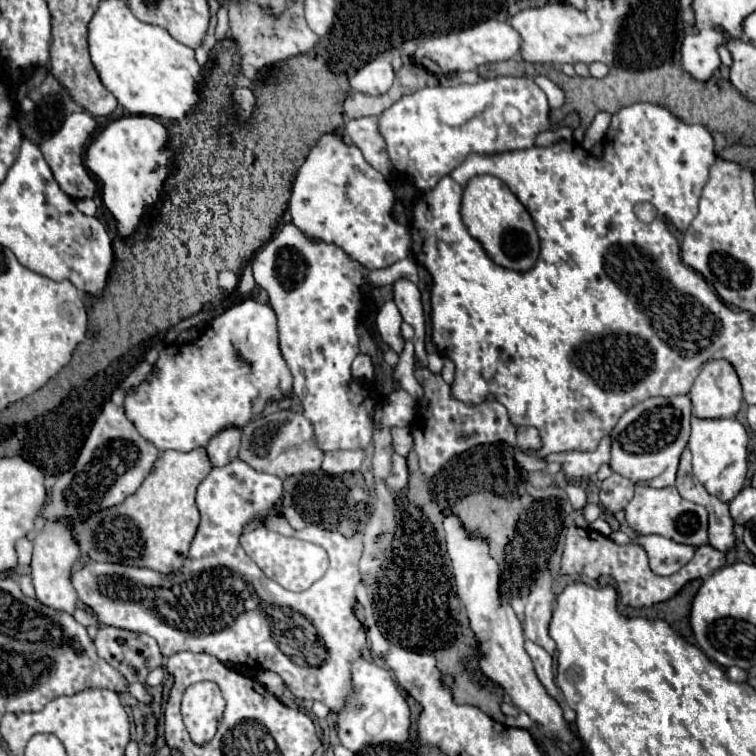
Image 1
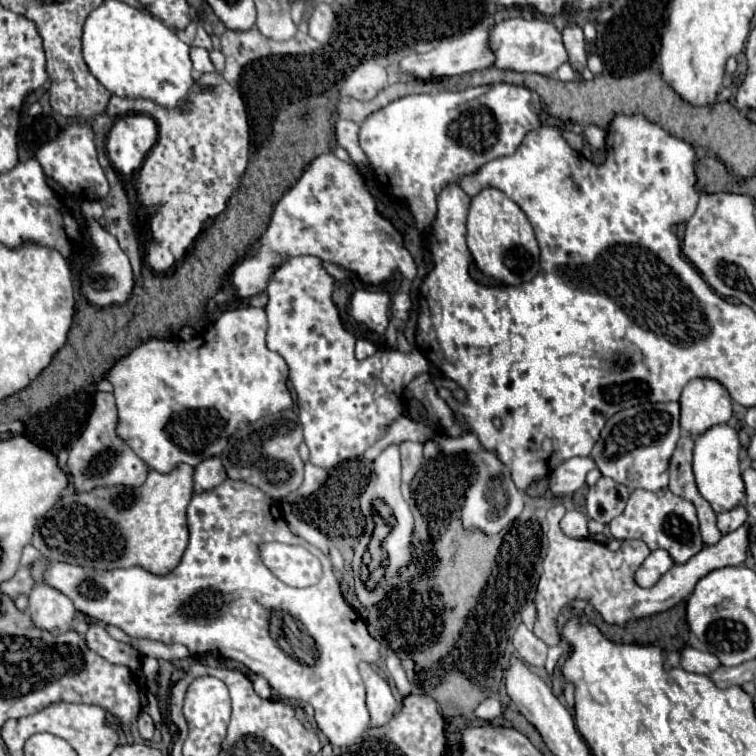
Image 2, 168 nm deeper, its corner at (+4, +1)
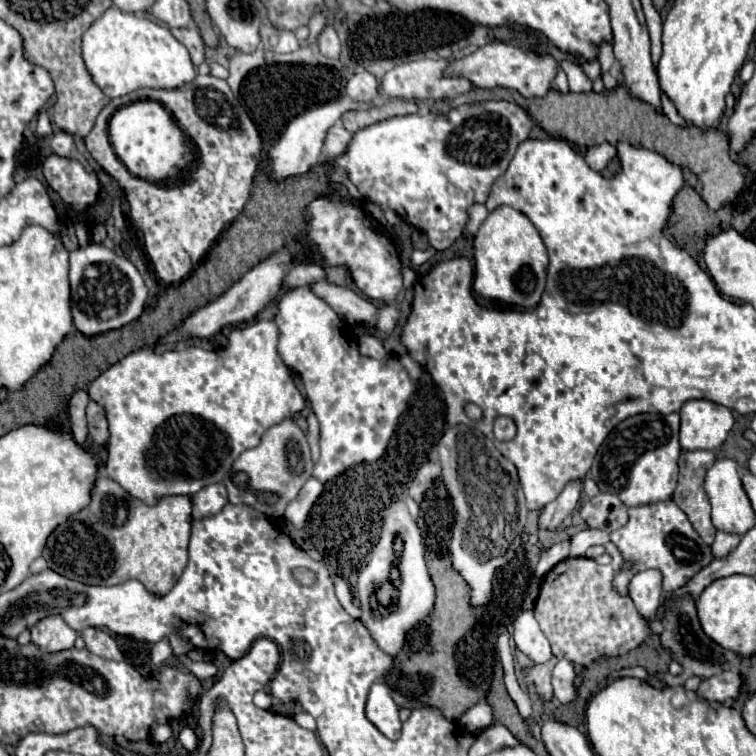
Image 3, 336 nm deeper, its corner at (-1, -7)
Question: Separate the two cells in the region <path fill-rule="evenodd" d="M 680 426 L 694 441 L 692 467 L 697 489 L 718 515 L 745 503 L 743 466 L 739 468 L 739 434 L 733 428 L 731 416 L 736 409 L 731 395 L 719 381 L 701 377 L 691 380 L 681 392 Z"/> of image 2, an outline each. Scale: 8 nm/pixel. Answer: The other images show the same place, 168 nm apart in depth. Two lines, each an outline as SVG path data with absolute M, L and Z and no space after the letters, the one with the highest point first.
M701 377L691 380L681 392L680 426L691 437L699 436L717 424L731 423L733 408L731 395L719 381Z
M733 423L717 424L699 436L693 437L692 467L697 489L718 515L745 503L746 499L742 477L743 466L739 468L741 444L739 444L739 434L733 425Z

